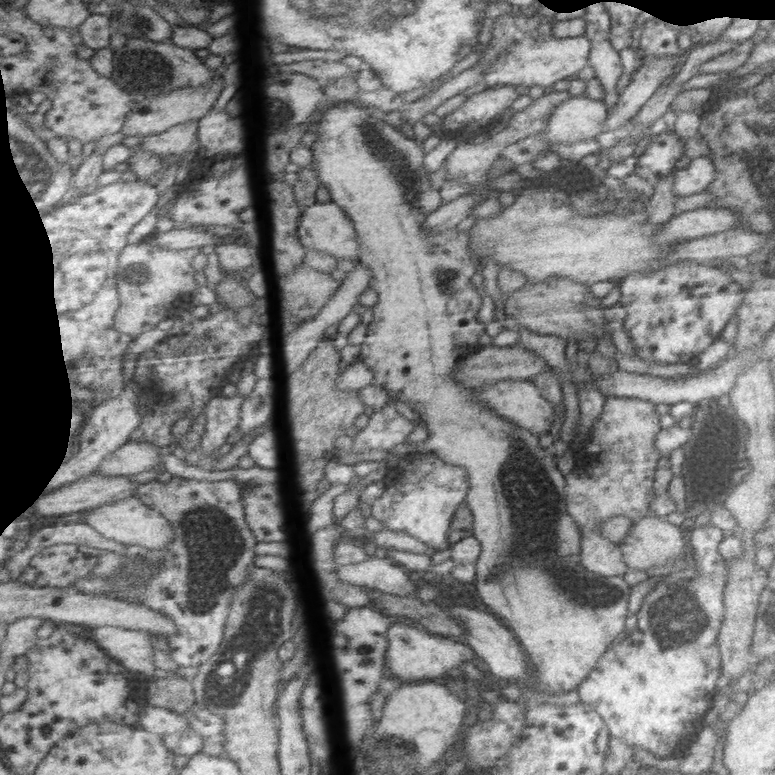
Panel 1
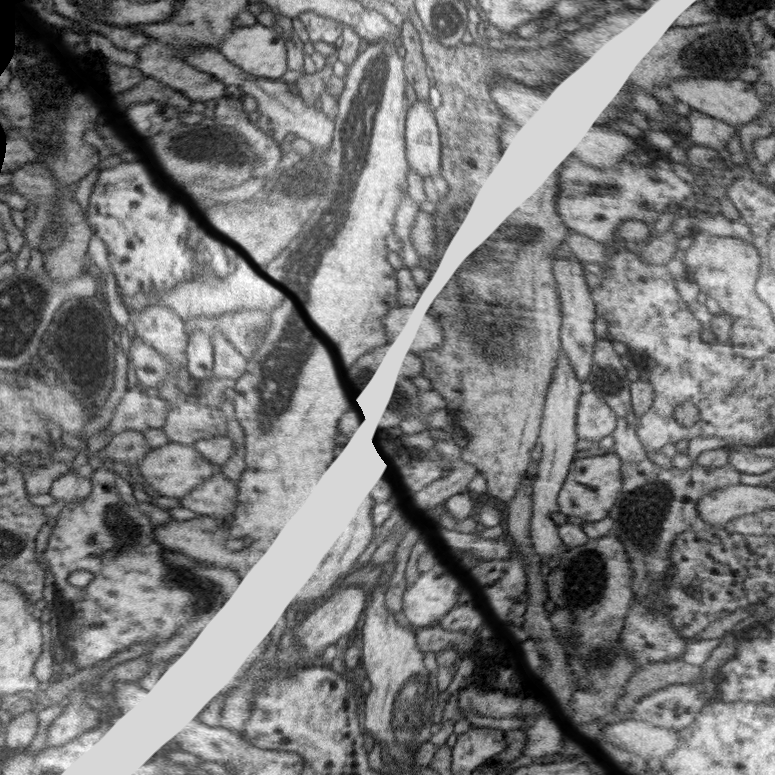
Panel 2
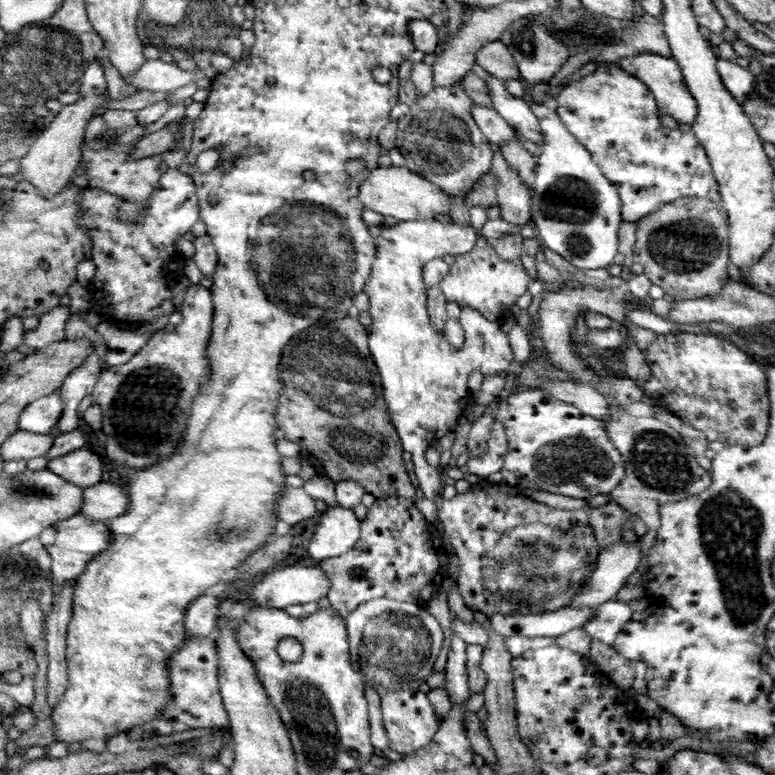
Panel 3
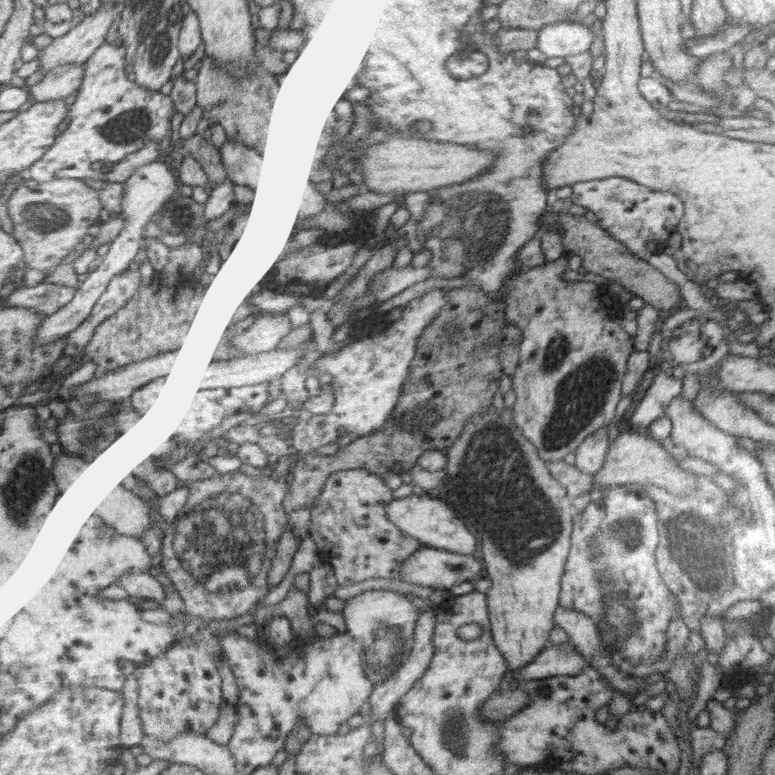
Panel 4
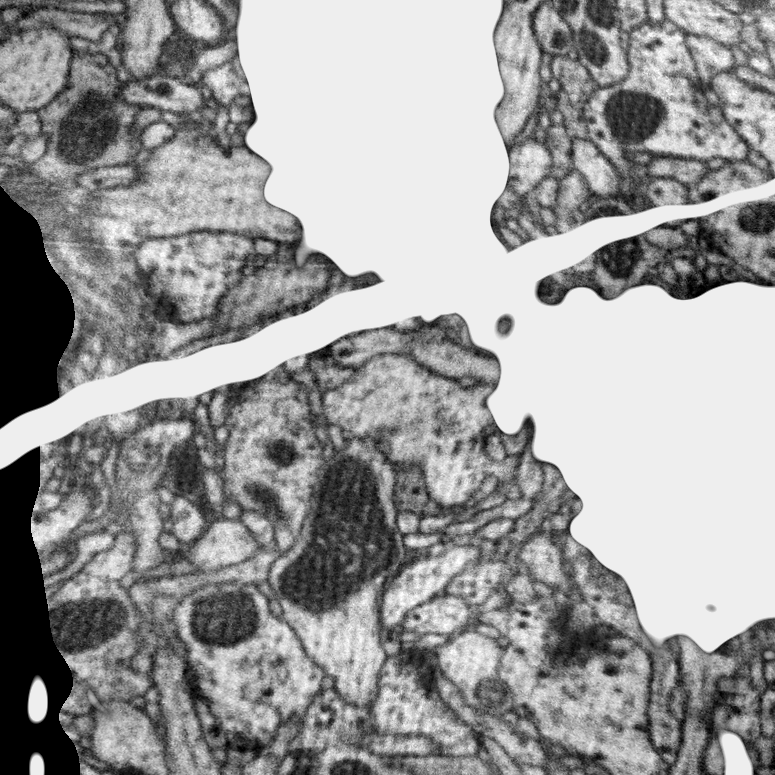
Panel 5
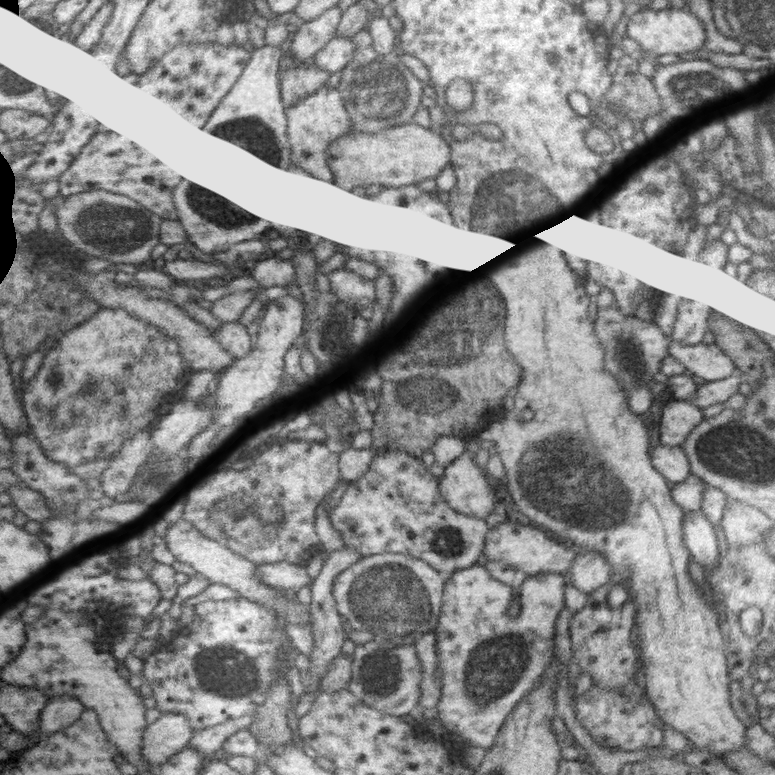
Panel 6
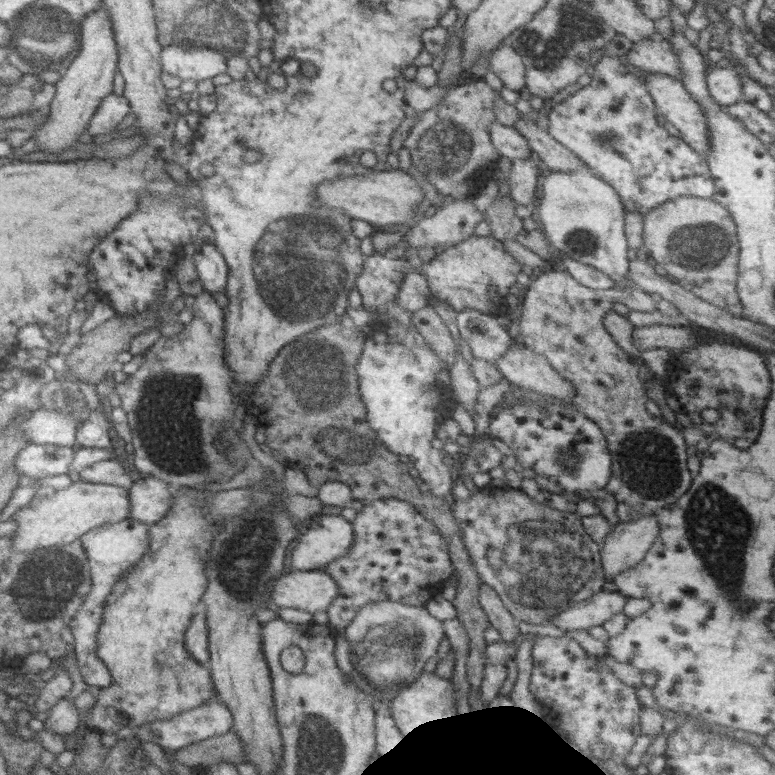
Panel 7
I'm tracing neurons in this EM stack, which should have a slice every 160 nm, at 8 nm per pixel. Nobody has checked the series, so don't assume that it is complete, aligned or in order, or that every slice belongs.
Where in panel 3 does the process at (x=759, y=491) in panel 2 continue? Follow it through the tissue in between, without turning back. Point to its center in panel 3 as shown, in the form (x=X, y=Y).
(x=616, y=562)

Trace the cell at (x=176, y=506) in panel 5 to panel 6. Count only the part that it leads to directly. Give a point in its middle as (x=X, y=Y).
(x=693, y=325)

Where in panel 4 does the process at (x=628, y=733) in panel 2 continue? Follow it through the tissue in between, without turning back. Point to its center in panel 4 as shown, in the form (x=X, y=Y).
(x=194, y=749)

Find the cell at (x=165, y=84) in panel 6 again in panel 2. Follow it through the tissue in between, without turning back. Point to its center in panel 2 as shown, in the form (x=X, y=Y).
(x=589, y=206)

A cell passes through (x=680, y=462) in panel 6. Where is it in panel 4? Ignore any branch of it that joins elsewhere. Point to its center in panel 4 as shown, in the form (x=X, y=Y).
(x=591, y=456)

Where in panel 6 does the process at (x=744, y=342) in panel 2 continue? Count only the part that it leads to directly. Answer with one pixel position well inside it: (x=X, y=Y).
(x=111, y=226)

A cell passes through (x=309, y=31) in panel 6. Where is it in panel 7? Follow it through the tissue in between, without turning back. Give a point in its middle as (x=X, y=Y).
(x=557, y=159)

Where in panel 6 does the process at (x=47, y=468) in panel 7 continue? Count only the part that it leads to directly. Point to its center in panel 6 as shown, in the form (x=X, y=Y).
(x=711, y=393)

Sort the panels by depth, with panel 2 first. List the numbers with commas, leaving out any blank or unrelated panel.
2, 1, 5, 4, 7, 3, 6

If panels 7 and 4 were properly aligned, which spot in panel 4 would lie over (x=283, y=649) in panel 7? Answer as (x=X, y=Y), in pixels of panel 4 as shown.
(x=483, y=614)

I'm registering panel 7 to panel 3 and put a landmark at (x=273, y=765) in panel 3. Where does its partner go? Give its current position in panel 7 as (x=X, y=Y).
(x=273, y=764)

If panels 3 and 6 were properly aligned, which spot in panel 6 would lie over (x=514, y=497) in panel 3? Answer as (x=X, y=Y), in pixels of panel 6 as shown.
(x=261, y=453)

